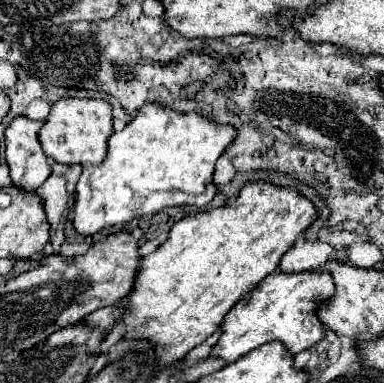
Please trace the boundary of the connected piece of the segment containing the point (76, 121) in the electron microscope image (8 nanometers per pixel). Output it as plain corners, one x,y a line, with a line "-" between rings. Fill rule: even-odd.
61,98
51,106
43,128
39,130
39,142
43,152
61,164
91,166
103,162
107,154
107,140
113,134
111,104
107,100
91,98

